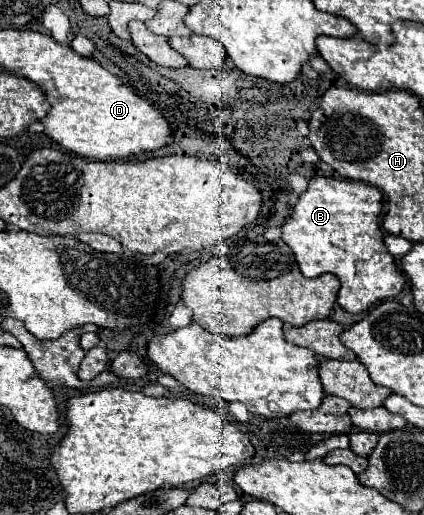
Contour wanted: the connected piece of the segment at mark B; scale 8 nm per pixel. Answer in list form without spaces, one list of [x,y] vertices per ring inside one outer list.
[[[313,176],[281,228],[283,242],[293,250],[301,274],[307,278],[325,272],[335,274],[341,282],[337,302],[353,314],[365,312],[383,298],[397,296],[405,284],[395,258],[383,244],[383,230],[379,226],[381,200],[379,190],[365,182]]]

